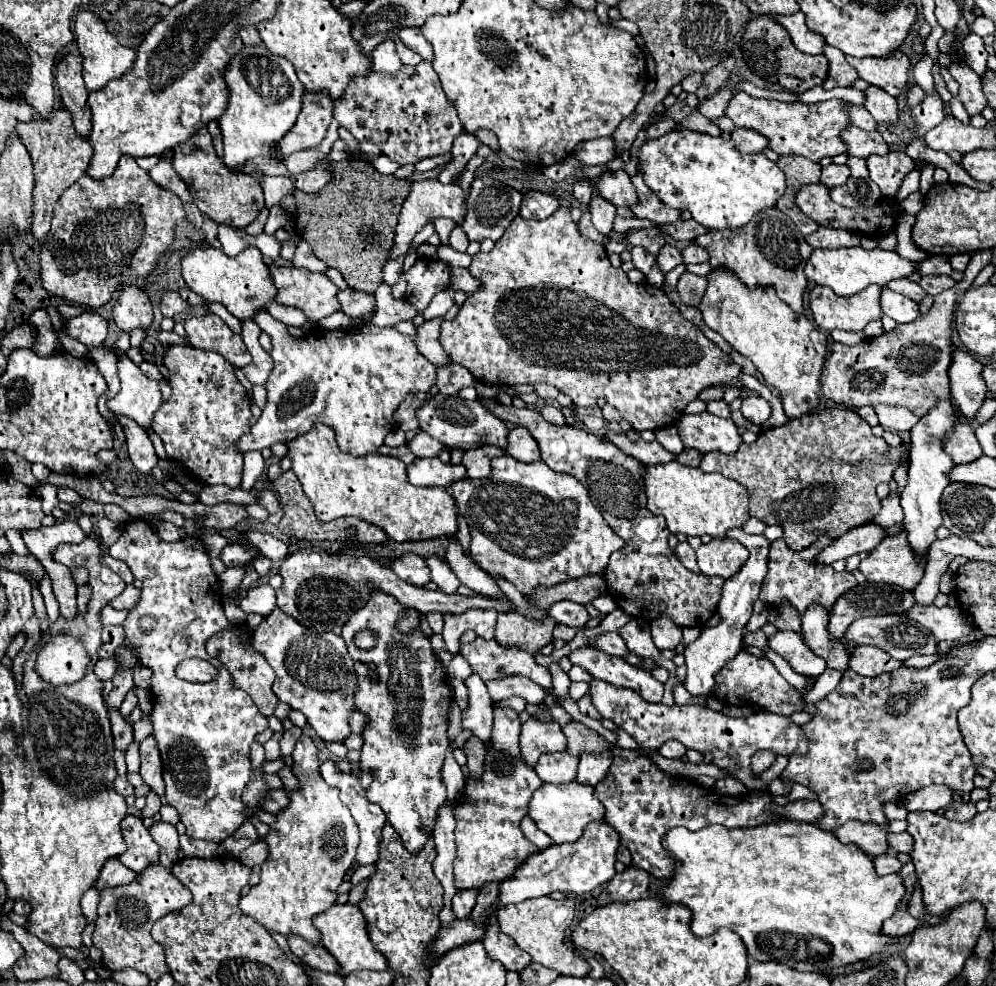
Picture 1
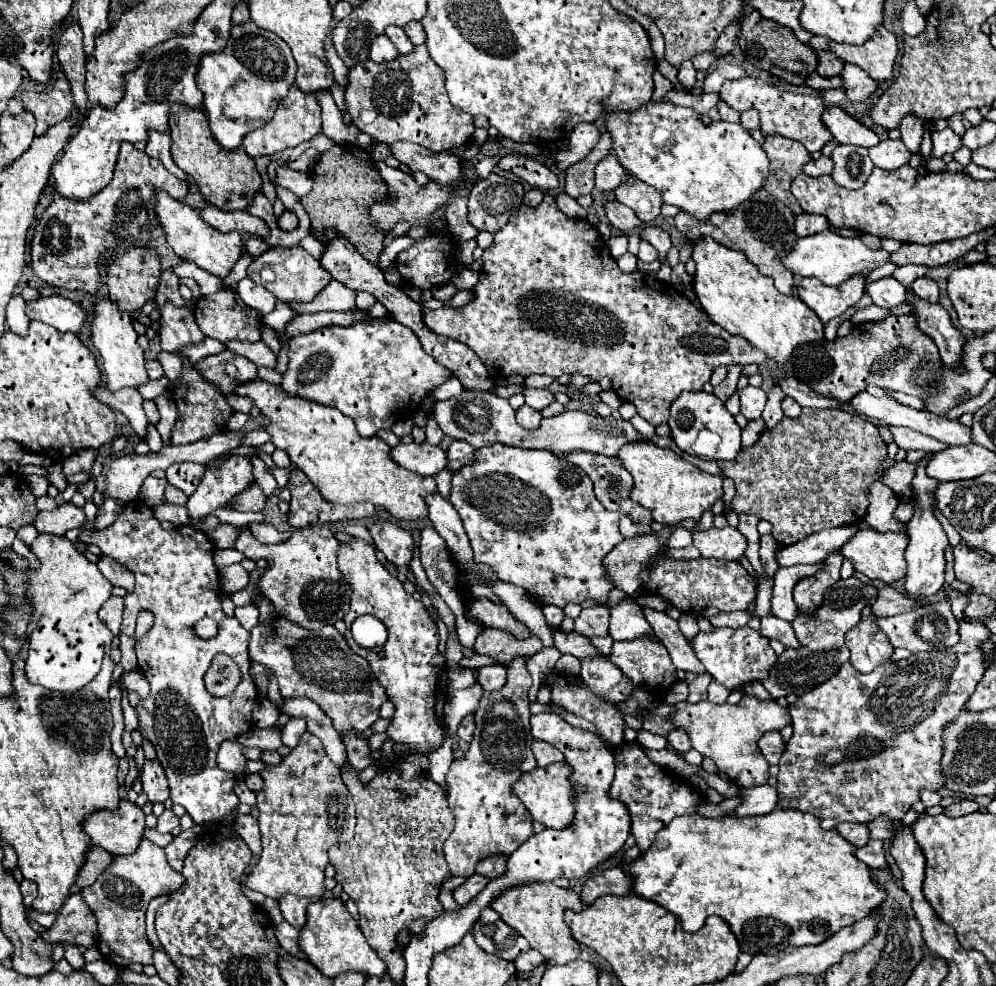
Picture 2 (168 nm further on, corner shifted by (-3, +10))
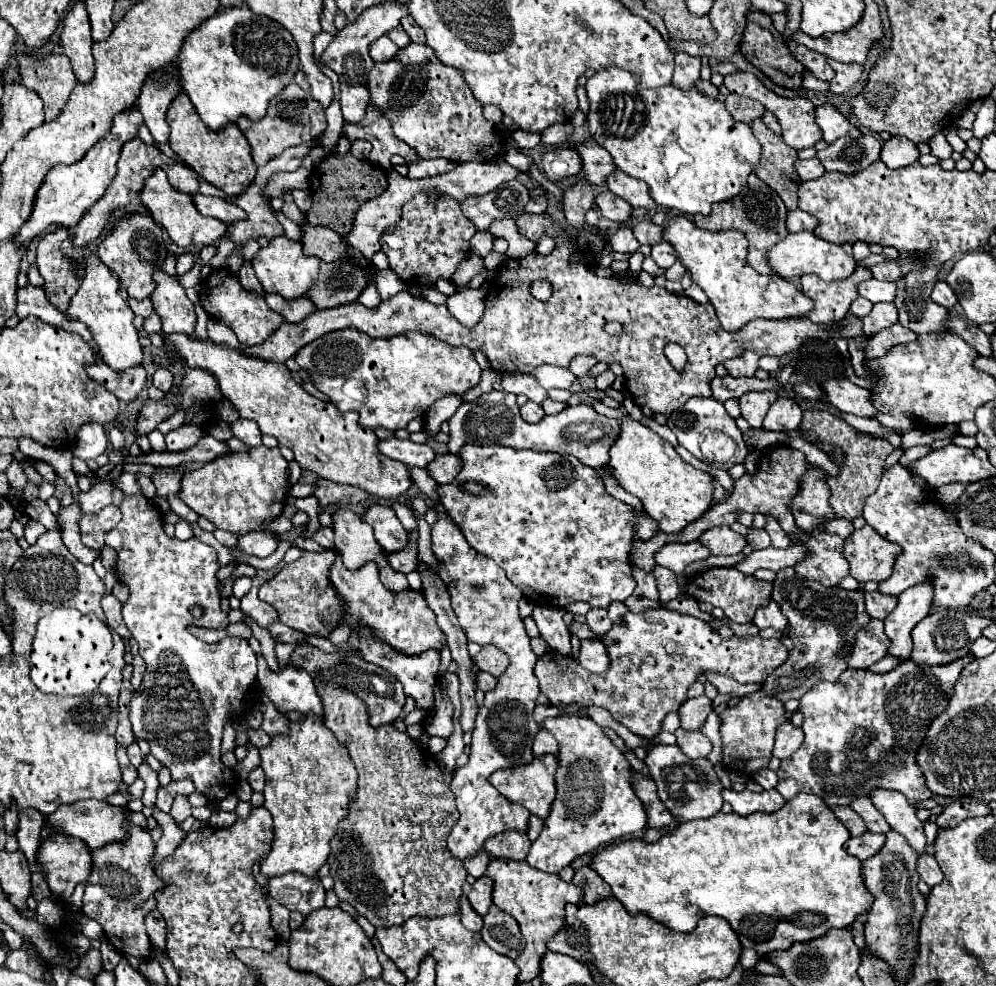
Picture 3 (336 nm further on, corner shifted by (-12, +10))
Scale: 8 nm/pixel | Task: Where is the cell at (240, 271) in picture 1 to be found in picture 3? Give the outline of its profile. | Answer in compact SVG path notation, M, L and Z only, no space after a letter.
M156 170L148 180L146 180L146 186L140 194L140 200L146 204L146 208L150 210L152 218L156 222L160 222L170 238L182 246L182 248L190 248L190 246L214 246L218 240L226 238L228 236L228 226L222 224L220 220L214 220L214 218L206 218L202 216L196 208L194 208L194 200L192 196L184 194L184 192L178 192L170 186L166 174L162 170Z

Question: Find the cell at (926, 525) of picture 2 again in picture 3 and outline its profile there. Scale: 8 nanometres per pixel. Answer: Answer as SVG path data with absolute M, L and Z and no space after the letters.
M930 582L916 584L914 588L908 588L898 596L898 606L884 620L886 624L884 632L892 640L888 654L902 660L910 658L912 652L910 632L932 610L932 598L934 598L934 586Z

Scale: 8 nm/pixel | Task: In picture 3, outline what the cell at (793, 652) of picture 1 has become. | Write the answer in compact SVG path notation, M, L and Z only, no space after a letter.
M770 600L770 604L766 608L758 608L756 616L754 616L754 624L762 630L762 628L774 628L774 630L784 630L786 628L786 616L782 614L780 606Z

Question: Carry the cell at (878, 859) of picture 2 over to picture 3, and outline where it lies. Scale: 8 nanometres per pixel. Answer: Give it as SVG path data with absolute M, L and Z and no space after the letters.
M866 832L862 834L860 838L850 838L848 844L846 844L846 850L860 858L860 860L868 860L870 856L876 856L880 852L880 846L886 842L886 838L882 834L872 834L872 832Z

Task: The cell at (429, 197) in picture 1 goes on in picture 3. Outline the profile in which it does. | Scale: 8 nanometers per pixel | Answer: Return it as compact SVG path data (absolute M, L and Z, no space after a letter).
M368 106L362 122L358 122L358 124L344 122L342 130L350 142L368 140L372 144L372 152L368 158L372 164L376 164L382 170L388 168L388 160L392 154L400 154L406 162L420 162L418 152L414 152L406 142L402 142L394 136L390 122L382 116L380 110L374 110Z

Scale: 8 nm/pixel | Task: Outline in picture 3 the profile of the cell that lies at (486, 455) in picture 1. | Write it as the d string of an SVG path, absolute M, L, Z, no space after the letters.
M442 454L428 464L428 474L440 484L450 484L460 470L462 470L462 460L458 460L458 454Z

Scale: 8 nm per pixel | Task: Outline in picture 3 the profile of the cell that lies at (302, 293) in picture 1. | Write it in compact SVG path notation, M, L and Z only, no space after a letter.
M278 236L278 238L272 238L266 248L258 250L258 254L252 258L252 268L264 292L274 292L288 300L296 300L304 296L310 290L310 286L314 286L314 280L318 280L316 276L318 276L320 260L316 256L304 254L300 242L288 240L286 236Z

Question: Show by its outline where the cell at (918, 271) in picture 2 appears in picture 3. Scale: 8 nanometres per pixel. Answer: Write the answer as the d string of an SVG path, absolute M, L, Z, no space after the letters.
M894 262L876 264L876 266L870 266L870 270L874 272L874 278L878 278L878 280L892 280L892 282L896 282L898 278L904 276L902 268L898 264L894 264Z

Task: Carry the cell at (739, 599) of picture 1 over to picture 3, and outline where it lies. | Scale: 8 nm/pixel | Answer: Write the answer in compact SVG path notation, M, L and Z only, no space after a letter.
M698 696L698 698L686 700L682 704L682 708L680 708L682 728L686 728L686 730L698 730L712 710L714 710L712 708L712 700L708 696Z

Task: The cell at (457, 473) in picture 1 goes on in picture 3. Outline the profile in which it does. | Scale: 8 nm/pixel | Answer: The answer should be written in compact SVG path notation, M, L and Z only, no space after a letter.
M388 438L380 440L378 444L380 452L392 460L398 460L410 468L426 468L430 460L436 458L436 452L428 444L414 444L412 440L400 440L400 438Z

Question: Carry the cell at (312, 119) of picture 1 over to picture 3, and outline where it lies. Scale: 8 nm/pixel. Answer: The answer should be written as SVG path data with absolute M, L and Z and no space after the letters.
M292 82L288 88L284 88L284 92L280 96L276 96L270 102L268 114L262 120L250 122L246 118L244 120L240 118L238 128L244 132L244 136L248 138L250 146L252 146L252 158L254 158L256 166L264 166L272 158L282 154L286 148L306 144L310 140L314 140L316 136L320 136L326 130L326 112L322 108L322 104L312 100L310 94L306 94L298 84Z

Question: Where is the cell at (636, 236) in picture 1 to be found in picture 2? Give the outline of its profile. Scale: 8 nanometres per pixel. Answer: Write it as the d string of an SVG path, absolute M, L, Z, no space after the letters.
M616 200L605 204L605 214L609 222L623 233L644 225L633 210Z

